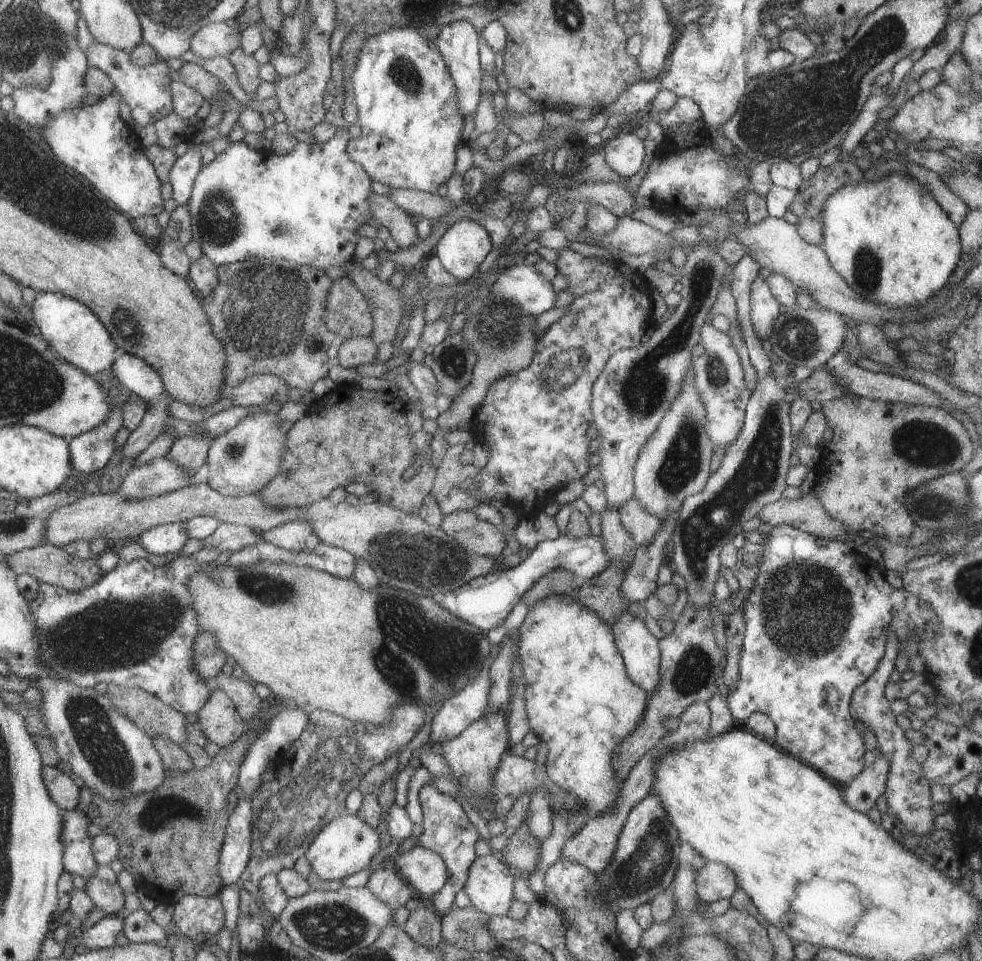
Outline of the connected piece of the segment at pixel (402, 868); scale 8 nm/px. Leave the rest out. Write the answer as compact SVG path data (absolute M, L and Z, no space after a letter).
M422 845L408 851L397 851L392 862L400 876L421 899L425 900L440 892L446 884L448 871L443 858Z

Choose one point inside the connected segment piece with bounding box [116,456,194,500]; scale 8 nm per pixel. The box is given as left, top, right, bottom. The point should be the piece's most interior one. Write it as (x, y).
(161, 476)

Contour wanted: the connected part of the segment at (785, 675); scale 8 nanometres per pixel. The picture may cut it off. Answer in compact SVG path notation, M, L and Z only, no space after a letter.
M773 525L772 531L766 534L766 540L763 542L762 548L763 548L762 562L760 563L759 566L756 582L751 586L750 594L748 594L748 597L744 599L742 605L742 609L744 611L746 619L745 635L743 640L741 657L739 660L740 678L738 679L736 686L731 691L729 691L727 697L727 703L728 706L730 707L730 712L732 713L733 718L736 718L736 720L740 720L740 722L743 722L743 724L752 713L761 712L767 714L776 723L777 735L775 736L774 743L778 747L780 747L783 751L786 751L788 754L791 754L793 757L796 757L800 761L803 761L804 763L813 766L816 770L819 770L825 777L828 777L830 780L843 787L844 785L848 784L855 776L858 776L858 774L860 774L866 768L866 766L864 765L864 759L862 758L862 756L864 756L864 753L866 752L866 748L864 747L864 741L862 741L862 737L860 736L858 730L856 729L855 718L851 715L850 712L849 704L851 701L852 693L863 682L866 682L866 680L868 680L872 676L872 673L875 673L876 670L878 670L878 667L880 666L880 661L884 658L884 655L886 654L886 645L887 642L889 641L888 640L889 635L894 634L897 637L898 654L904 654L904 656L910 658L911 656L919 654L919 646L918 646L919 641L926 641L927 639L932 639L933 635L936 635L937 631L941 630L941 622L939 621L939 618L934 614L933 608L926 605L924 601L921 601L920 597L917 597L915 594L910 593L909 590L906 590L904 588L896 589L892 587L888 583L888 581L884 579L884 572L882 571L882 568L878 565L878 563L874 562L873 560L867 558L860 552L855 550L852 544L841 543L840 541L831 541L825 538L820 538L814 536L813 534L804 532L803 530L800 530L795 526Z

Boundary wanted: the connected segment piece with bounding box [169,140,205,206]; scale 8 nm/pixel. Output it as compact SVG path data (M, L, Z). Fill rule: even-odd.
M202 140L189 146L186 153L176 159L170 169L169 183L173 190L173 201L177 206L189 204L193 191L193 182L201 168L201 151L205 148Z

